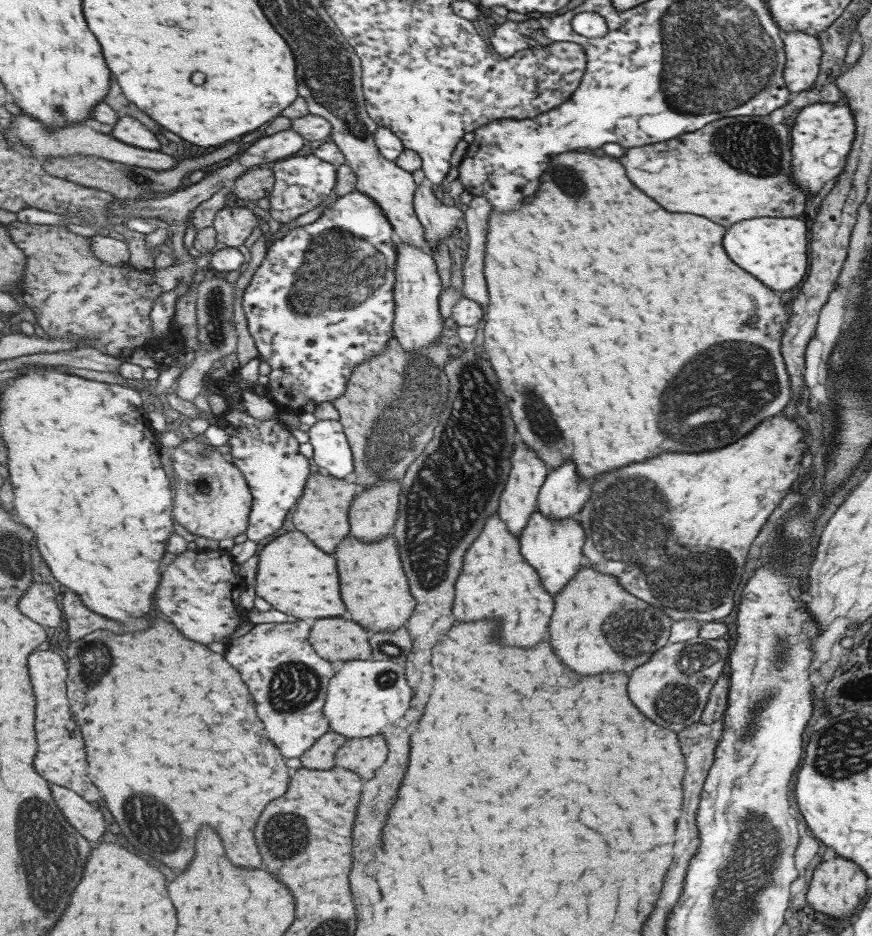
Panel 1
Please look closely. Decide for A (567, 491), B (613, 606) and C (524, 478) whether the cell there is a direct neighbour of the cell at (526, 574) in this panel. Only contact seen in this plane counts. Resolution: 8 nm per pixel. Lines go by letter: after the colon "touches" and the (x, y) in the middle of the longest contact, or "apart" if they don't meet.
A: apart
B: touches (549, 617)
C: touches (505, 526)

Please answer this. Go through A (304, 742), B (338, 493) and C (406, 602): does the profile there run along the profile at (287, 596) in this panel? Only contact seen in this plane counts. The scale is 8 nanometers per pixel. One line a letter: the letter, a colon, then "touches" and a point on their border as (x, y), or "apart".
A: touches (307, 619)
B: touches (314, 542)
C: touches (340, 585)

